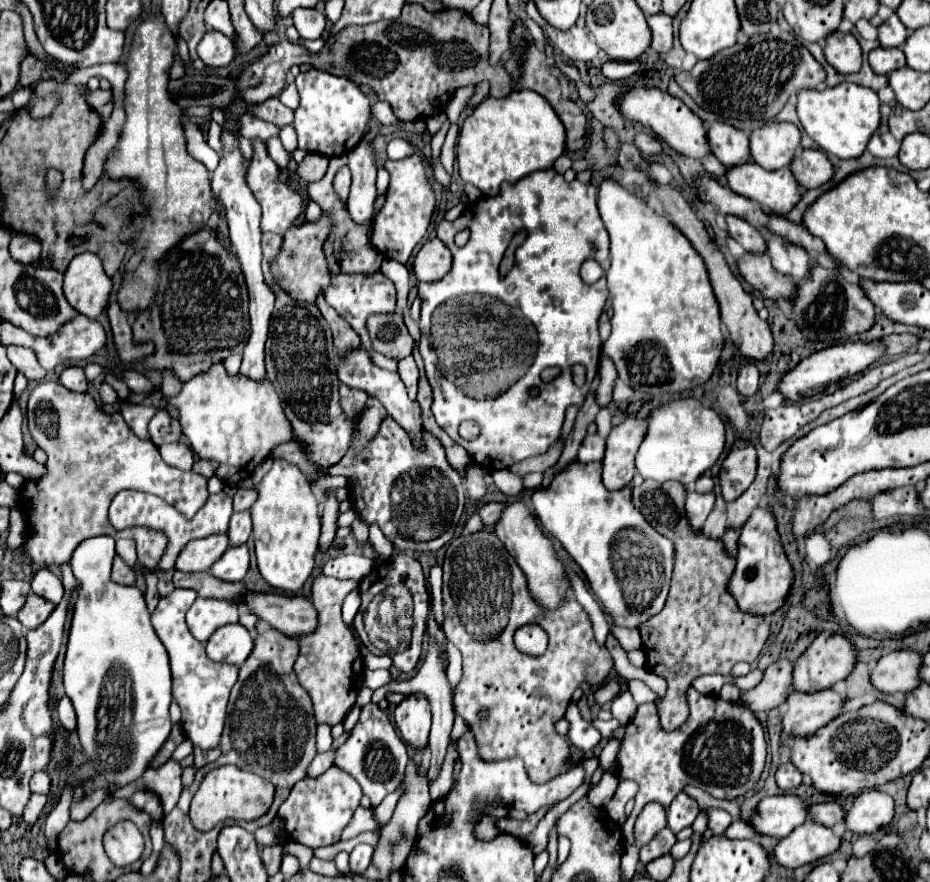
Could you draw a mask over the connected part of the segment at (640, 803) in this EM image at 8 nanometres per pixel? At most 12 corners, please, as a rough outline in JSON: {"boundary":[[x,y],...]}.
{"boundary":[[689,688],[665,732],[637,708],[617,780],[639,784],[623,838],[649,802],[691,784],[737,800],[759,782],[765,736],[737,702]]}

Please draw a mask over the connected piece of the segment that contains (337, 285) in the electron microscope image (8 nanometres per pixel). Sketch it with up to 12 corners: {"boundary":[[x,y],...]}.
{"boundary":[[331,274],[325,300],[361,336],[379,368],[373,350],[367,318],[393,314],[395,284],[377,274]]}

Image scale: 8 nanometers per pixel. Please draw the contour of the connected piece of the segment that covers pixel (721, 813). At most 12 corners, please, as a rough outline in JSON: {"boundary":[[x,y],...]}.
{"boundary":[[705,808],[707,828],[717,836],[733,822],[723,808]]}

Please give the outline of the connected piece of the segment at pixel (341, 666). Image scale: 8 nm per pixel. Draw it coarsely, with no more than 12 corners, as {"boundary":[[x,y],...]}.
{"boundary":[[313,580],[319,626],[295,662],[317,722],[343,722],[363,660],[341,618],[355,580]]}

